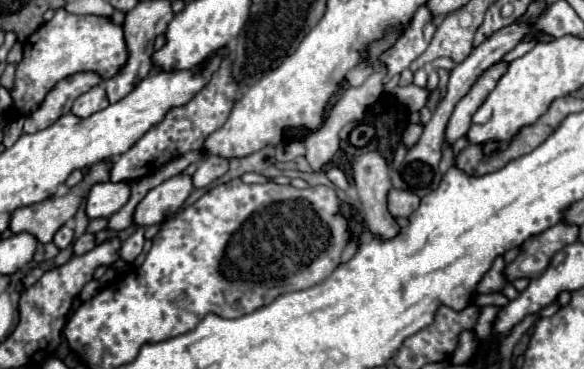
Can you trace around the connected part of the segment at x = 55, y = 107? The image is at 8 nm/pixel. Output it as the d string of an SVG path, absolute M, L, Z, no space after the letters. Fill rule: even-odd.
M77 73L77 75L71 75L63 81L59 81L47 93L47 97L39 105L39 109L25 117L23 133L35 133L35 131L41 131L41 129L49 127L61 115L67 115L71 111L71 105L79 95L83 95L85 91L89 91L91 87L95 87L99 83L103 83L103 81L95 73Z

